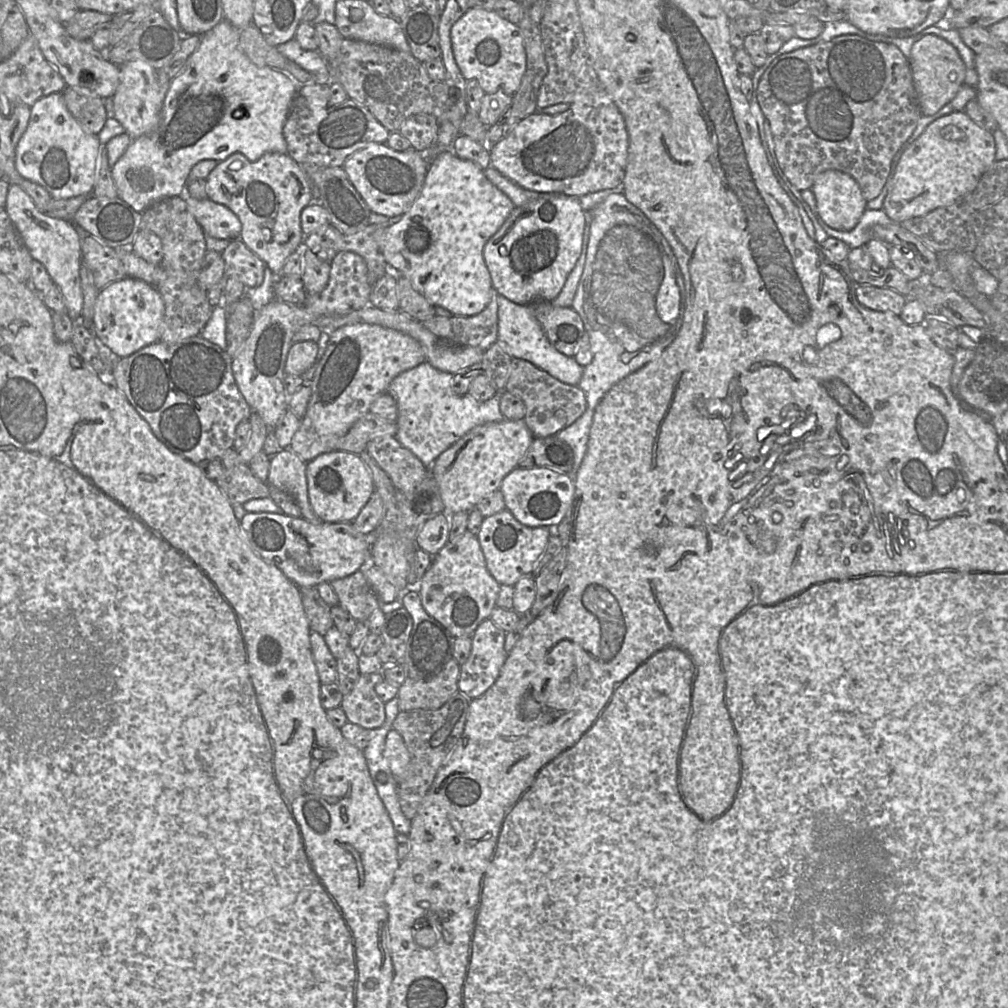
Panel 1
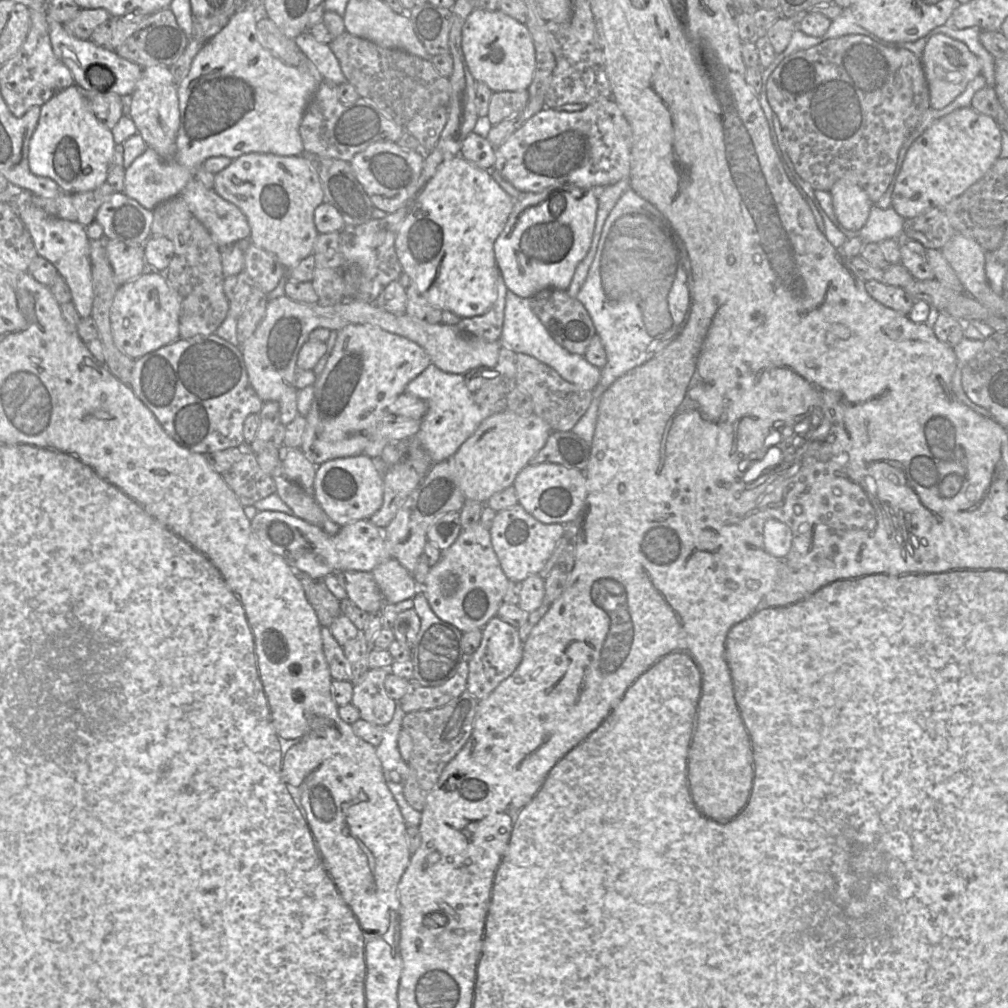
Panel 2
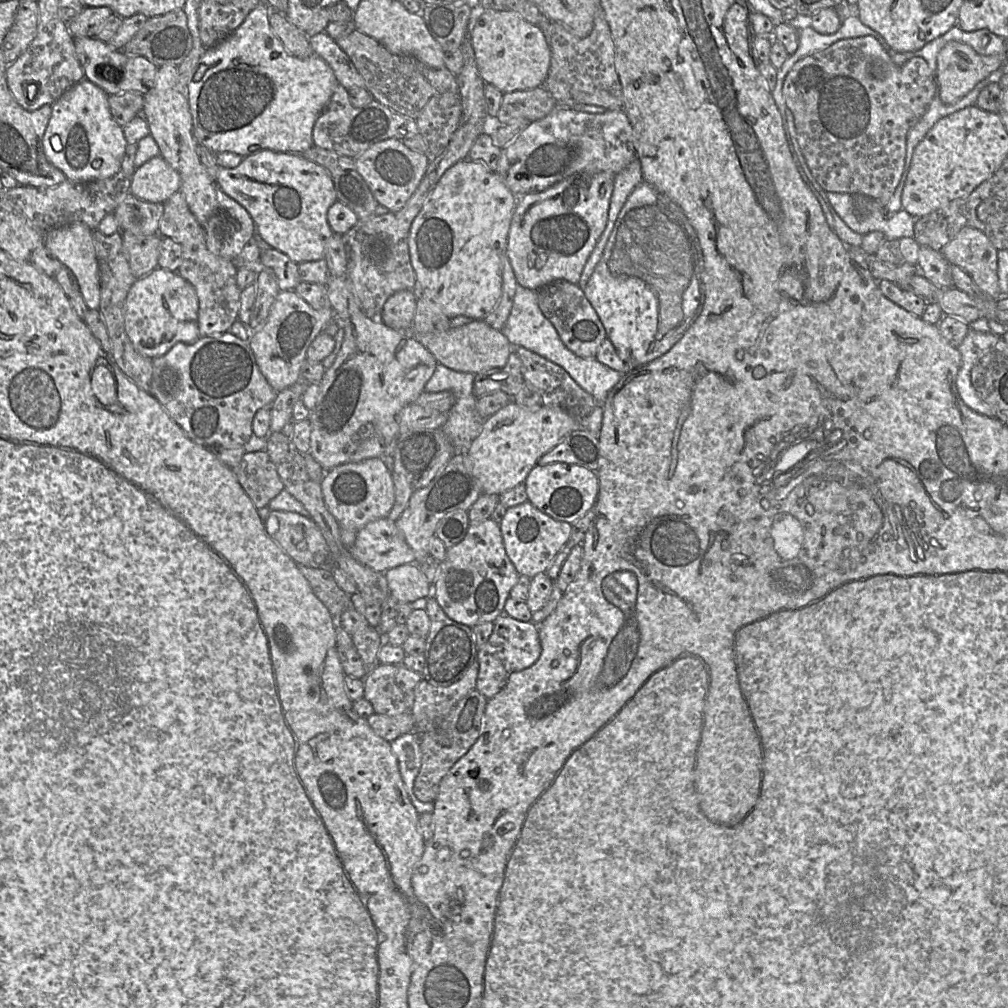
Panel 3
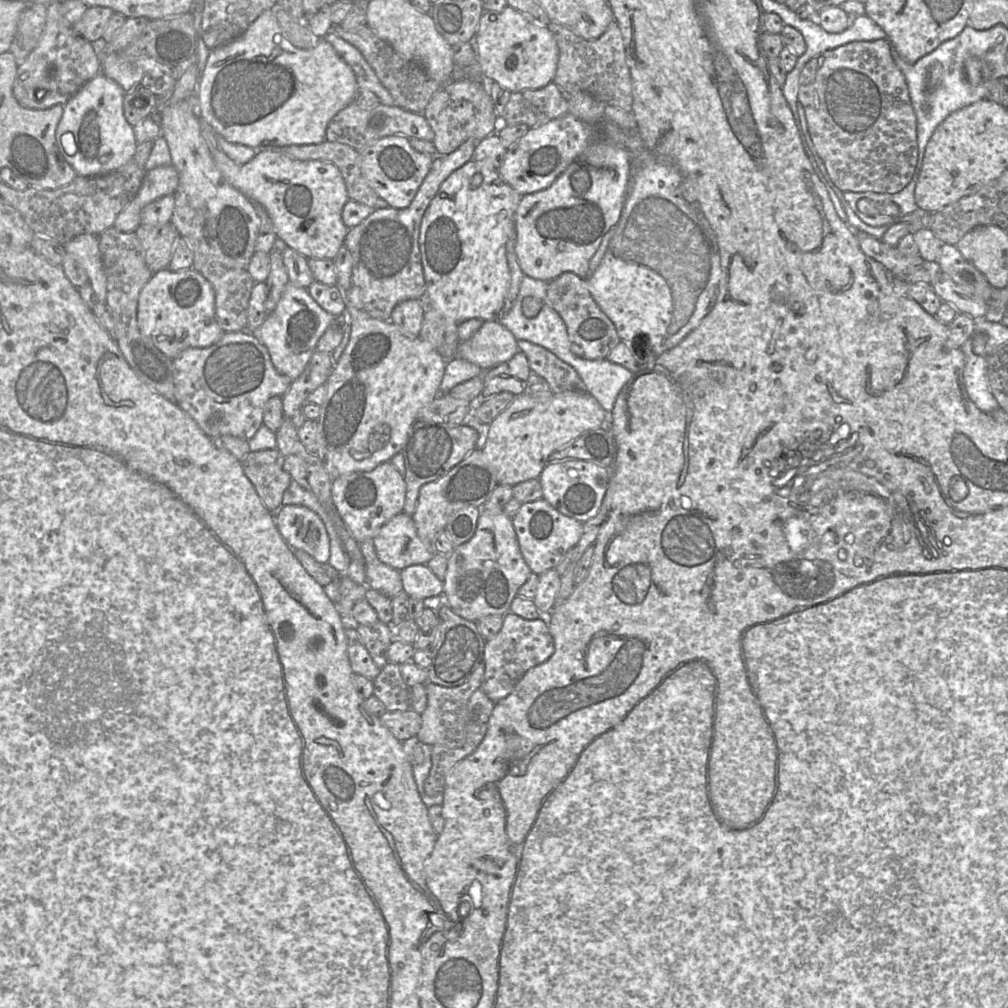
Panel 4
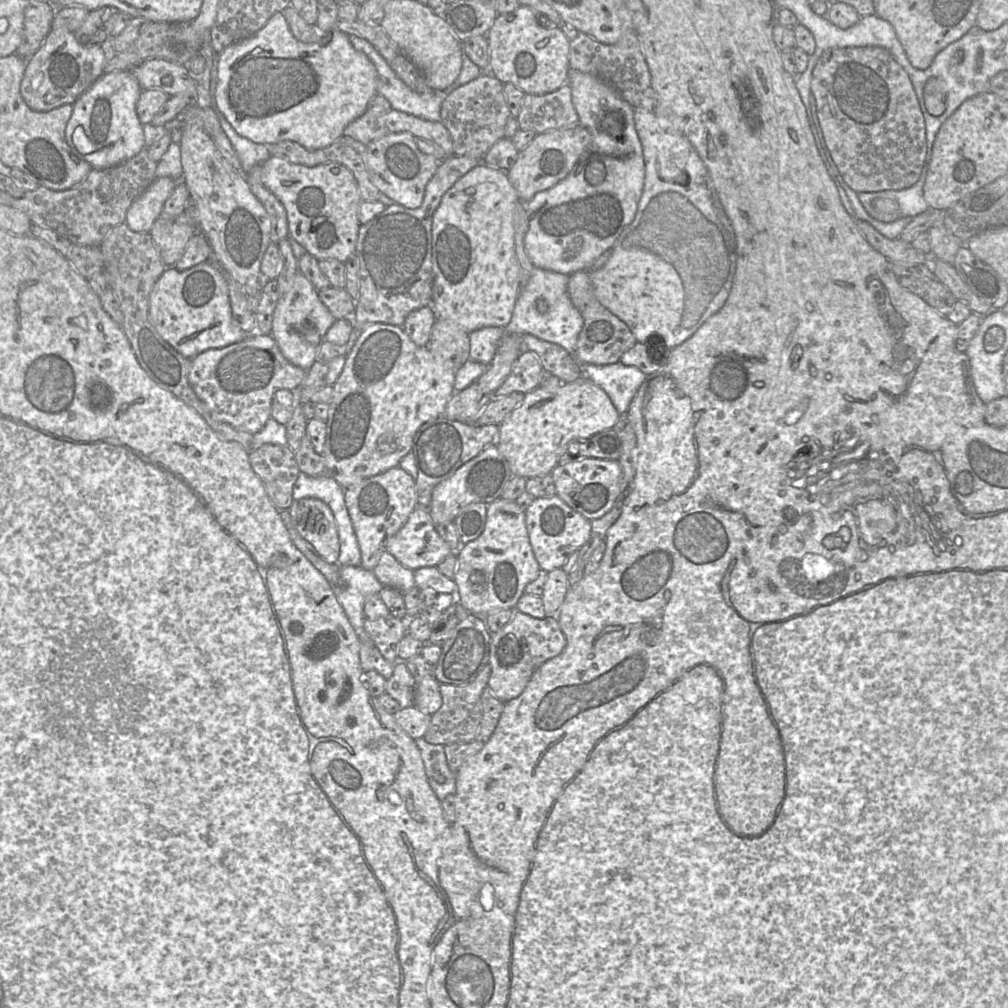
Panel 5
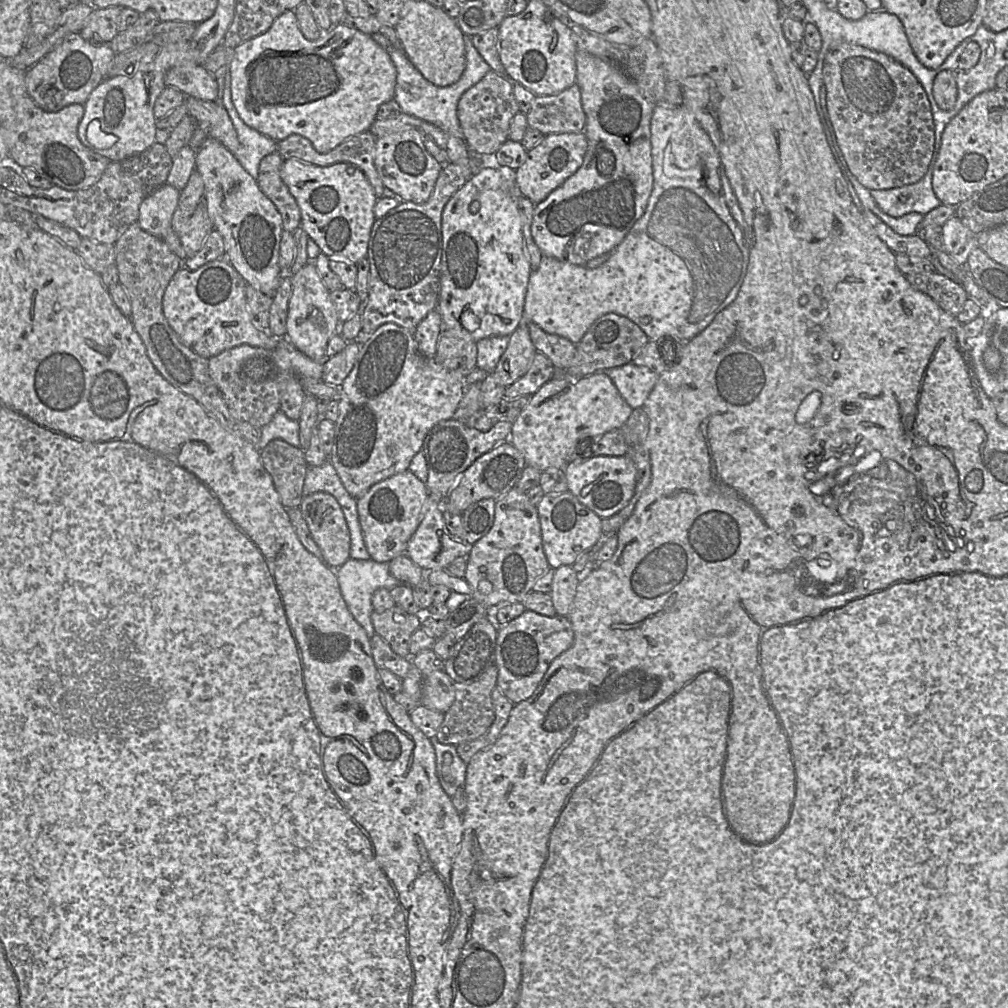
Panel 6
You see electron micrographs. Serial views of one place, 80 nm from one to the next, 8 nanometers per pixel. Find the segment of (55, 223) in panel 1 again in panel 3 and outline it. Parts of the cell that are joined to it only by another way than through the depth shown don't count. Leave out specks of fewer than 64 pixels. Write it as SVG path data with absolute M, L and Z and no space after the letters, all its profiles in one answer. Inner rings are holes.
M74 223L44 233L44 246L75 275L80 293L88 309L98 309L100 304L100 277L93 232L86 225Z

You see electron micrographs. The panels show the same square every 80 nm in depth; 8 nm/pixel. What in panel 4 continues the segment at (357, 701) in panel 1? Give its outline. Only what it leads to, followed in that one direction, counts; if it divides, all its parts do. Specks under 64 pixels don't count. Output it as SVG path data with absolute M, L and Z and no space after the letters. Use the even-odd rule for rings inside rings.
M385 664L373 684L373 696L384 704L386 711L406 711L410 708L410 687L402 678L399 664Z

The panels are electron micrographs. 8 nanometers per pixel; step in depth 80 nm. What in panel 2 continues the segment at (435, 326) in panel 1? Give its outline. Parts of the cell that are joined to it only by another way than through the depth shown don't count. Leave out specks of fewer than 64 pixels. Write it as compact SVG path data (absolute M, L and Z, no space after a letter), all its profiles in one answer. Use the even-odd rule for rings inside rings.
M500 270L498 272L500 278L498 279L497 299L495 303L482 315L461 318L455 325L460 332L487 342L500 341L508 289Z

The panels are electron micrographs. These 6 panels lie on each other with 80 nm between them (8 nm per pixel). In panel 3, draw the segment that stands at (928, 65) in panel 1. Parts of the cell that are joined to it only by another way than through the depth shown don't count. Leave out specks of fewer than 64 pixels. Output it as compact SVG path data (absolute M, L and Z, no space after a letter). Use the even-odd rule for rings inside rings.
M989 35L989 38L990 47L988 47L987 50L990 50L992 52L992 55L980 55L972 47L957 41L947 42L938 52L936 60L935 79L937 83L937 95L943 103L951 104L957 101L959 98L963 97L970 90L972 90L977 83L986 79L987 77L997 78L996 75L1006 64L1004 46L1005 39L998 35Z

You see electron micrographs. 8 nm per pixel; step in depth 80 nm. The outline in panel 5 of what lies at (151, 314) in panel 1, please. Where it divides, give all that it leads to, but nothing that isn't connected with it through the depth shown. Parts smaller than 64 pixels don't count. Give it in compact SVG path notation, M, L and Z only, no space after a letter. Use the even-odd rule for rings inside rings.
M203 262L186 270L168 267L155 283L149 298L149 318L161 337L188 358L216 348L242 341L258 331L247 332L235 322L230 305L228 283L224 273L211 262Z

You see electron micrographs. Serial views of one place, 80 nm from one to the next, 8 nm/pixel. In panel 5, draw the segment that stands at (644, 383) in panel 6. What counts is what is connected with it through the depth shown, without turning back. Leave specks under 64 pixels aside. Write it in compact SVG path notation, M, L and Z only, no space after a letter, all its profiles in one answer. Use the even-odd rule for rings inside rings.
M620 362L609 365L585 364L580 366L583 377L603 389L620 415L625 415L646 374L636 367Z

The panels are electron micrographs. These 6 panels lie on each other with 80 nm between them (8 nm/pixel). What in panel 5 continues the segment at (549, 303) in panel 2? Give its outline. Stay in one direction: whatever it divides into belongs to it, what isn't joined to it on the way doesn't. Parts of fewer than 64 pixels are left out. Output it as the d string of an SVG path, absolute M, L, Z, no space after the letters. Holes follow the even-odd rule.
M589 270L571 273L567 284L567 292L584 321L578 336L574 359L580 365L609 365L620 362L622 355L635 346L637 339L622 320L598 302L594 296Z

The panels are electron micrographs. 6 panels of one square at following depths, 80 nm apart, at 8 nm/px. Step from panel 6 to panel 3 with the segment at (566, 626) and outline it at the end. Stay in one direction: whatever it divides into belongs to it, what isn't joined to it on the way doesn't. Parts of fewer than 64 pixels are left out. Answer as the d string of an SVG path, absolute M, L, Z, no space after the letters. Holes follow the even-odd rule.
M504 613L498 616L493 624L490 637L478 649L478 677L475 689L487 699L495 696L513 673L532 666L541 654L538 624L518 621Z

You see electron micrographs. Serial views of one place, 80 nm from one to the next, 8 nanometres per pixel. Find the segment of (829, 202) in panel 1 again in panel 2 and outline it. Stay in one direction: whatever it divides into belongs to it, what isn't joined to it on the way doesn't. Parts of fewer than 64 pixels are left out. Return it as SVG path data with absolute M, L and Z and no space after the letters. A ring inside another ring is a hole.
M838 180L829 192L837 226L849 231L861 229L875 205L864 189L849 181Z

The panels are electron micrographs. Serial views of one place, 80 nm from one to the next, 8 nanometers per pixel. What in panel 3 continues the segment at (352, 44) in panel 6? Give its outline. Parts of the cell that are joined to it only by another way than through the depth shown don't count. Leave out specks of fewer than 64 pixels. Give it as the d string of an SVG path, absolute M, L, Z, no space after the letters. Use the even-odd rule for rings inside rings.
M261 3L229 37L206 49L187 86L193 136L198 146L213 153L233 152L245 157L260 150L304 152L313 146L315 121L339 85L331 67L318 55L313 53L309 58L299 59L285 50L270 26L270 9Z

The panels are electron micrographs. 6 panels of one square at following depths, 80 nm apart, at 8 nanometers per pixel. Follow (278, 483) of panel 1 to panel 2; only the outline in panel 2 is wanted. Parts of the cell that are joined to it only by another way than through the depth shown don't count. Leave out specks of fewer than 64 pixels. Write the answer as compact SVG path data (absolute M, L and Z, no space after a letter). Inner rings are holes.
M295 448L283 450L280 464L286 478L313 495L312 488L318 467L316 464L310 462L300 449Z

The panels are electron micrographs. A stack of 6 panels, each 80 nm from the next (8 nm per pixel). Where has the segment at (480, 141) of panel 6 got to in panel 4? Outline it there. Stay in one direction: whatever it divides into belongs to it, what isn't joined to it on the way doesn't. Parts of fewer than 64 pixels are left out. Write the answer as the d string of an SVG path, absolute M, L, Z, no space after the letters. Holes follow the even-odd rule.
M483 76L482 80L450 82L431 98L423 116L434 132L432 143L437 155L450 154L469 139L480 141L496 133L498 116L488 92L488 83Z

